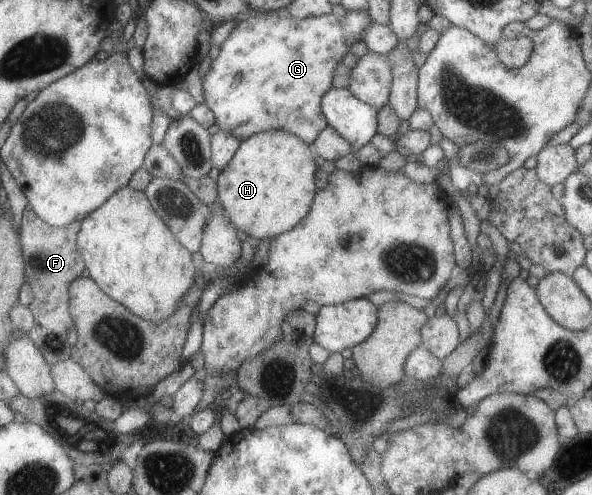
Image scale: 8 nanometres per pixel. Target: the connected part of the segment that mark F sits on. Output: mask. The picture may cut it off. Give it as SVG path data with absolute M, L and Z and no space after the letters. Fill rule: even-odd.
M30 204L22 214L20 225L21 250L24 258L24 276L32 288L34 300L30 304L34 316L34 328L28 334L30 340L38 346L48 365L71 359L70 342L67 330L74 326L70 314L70 284L82 277L84 260L78 253L77 235L81 222L76 221L62 227L50 226L43 222Z

